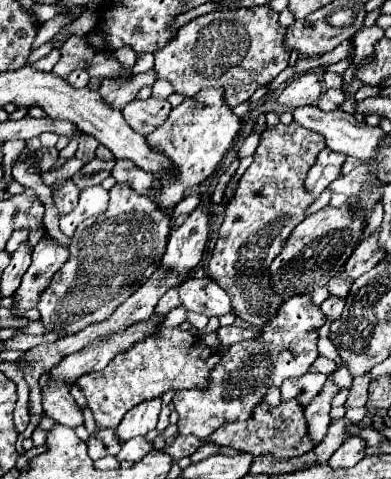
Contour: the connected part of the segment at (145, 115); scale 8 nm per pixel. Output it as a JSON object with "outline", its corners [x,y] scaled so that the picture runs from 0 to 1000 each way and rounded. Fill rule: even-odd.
{"outline":[[[417,205],[340,209],[315,225],[315,246],[361,284],[381,284],[402,259],[417,259],[437,234],[437,217]]]}

